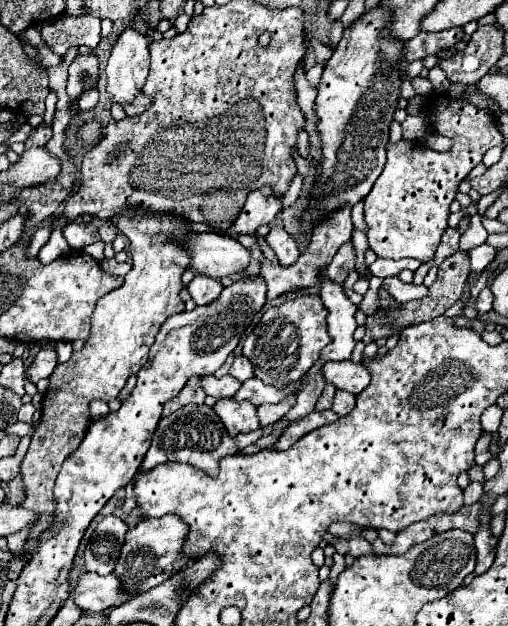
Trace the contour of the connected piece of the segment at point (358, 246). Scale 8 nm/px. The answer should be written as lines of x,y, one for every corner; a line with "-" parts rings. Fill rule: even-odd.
354,228
352,232
351,241
355,246
355,252
357,254
357,264
356,271
359,272
369,272
369,267
365,264
364,254
369,249
368,240
366,234
361,230

